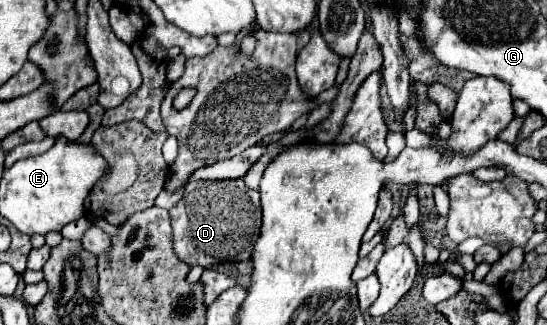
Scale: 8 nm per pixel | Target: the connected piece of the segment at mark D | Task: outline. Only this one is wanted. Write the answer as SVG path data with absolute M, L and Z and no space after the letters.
M198 180L184 186L182 200L170 210L174 228L174 252L190 266L212 266L220 262L250 260L260 236L260 194L238 180Z

